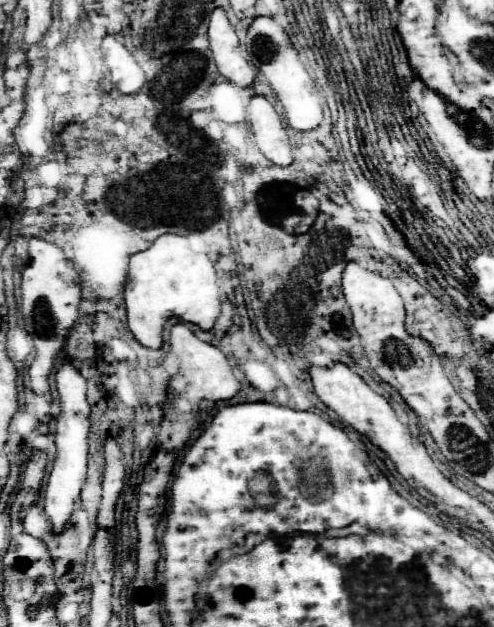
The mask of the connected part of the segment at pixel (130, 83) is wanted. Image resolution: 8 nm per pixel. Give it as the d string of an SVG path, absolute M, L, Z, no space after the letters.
M111 35L103 39L103 55L105 63L111 71L111 79L121 93L135 93L145 83L145 73L131 57L131 53Z

